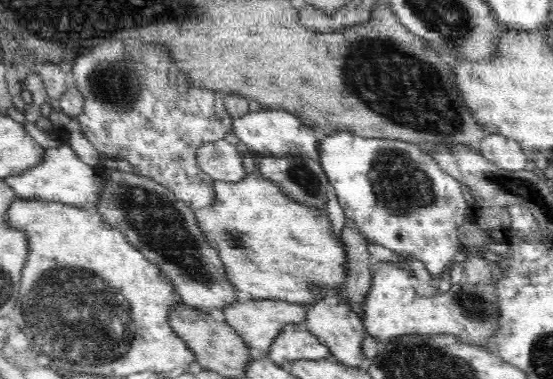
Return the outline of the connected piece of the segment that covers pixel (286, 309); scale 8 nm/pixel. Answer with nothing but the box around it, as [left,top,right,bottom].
[222,298,309,355]

